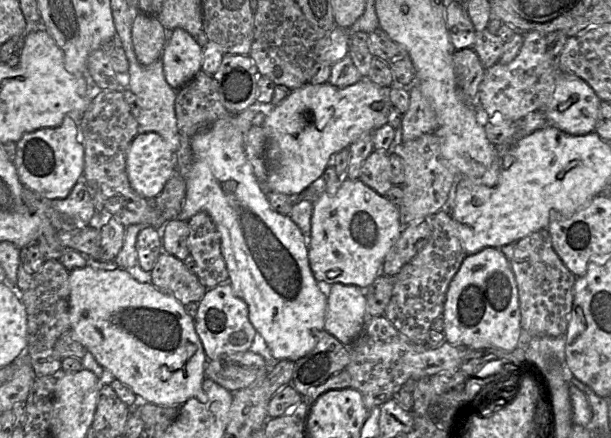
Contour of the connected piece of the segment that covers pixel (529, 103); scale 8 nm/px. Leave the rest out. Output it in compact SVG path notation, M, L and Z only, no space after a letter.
M537 31L527 32L513 61L508 64L498 62L485 70L479 85L477 102L486 112L490 123L521 120L531 112L544 109L554 92L558 73L557 60L547 52L546 35Z

